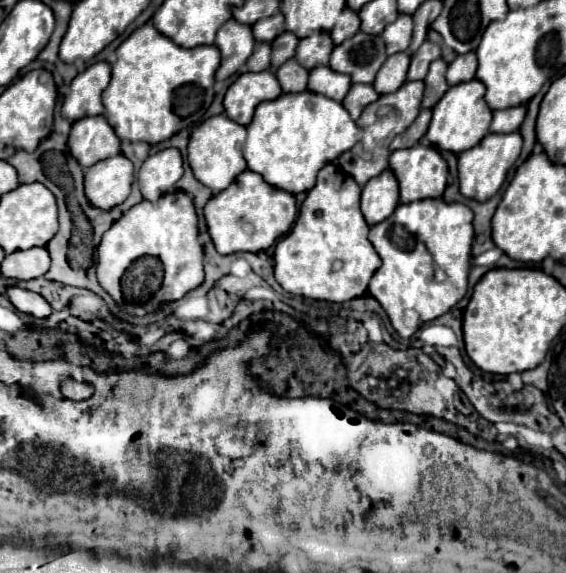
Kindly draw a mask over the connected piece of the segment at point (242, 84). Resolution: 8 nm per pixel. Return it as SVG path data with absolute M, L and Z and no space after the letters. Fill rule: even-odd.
M247 71L239 75L237 81L227 89L223 99L225 115L235 123L249 125L255 107L261 101L277 99L281 93L283 93L281 85L271 71L259 71L259 73Z

